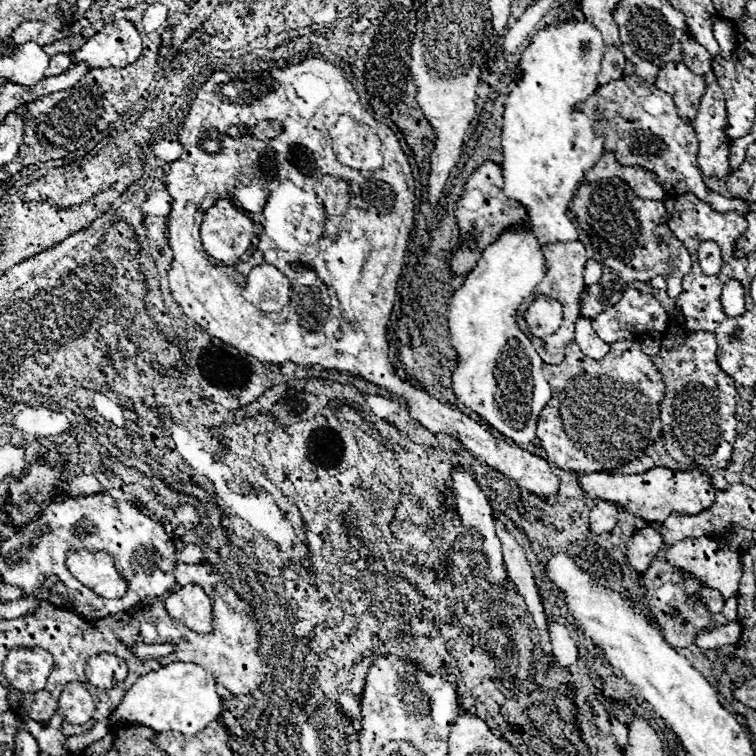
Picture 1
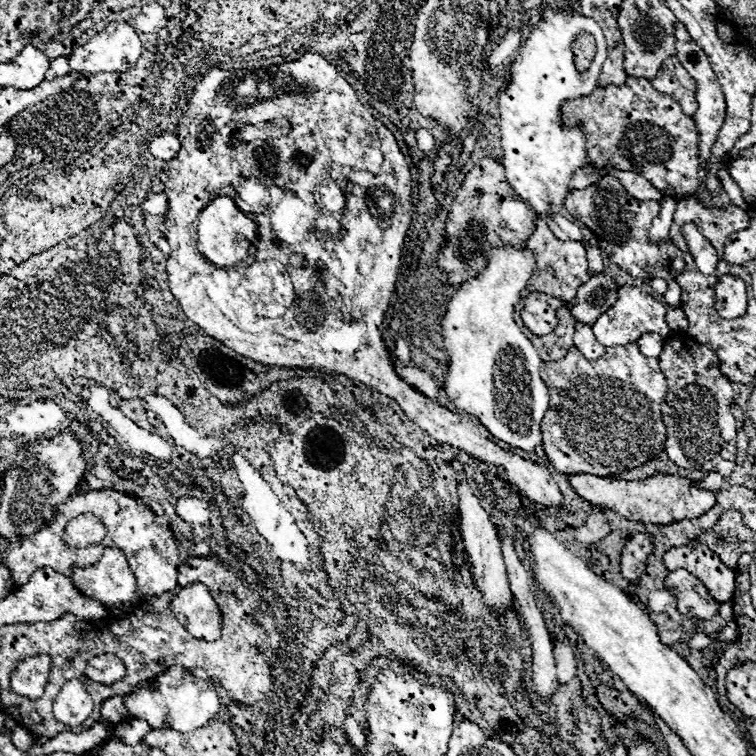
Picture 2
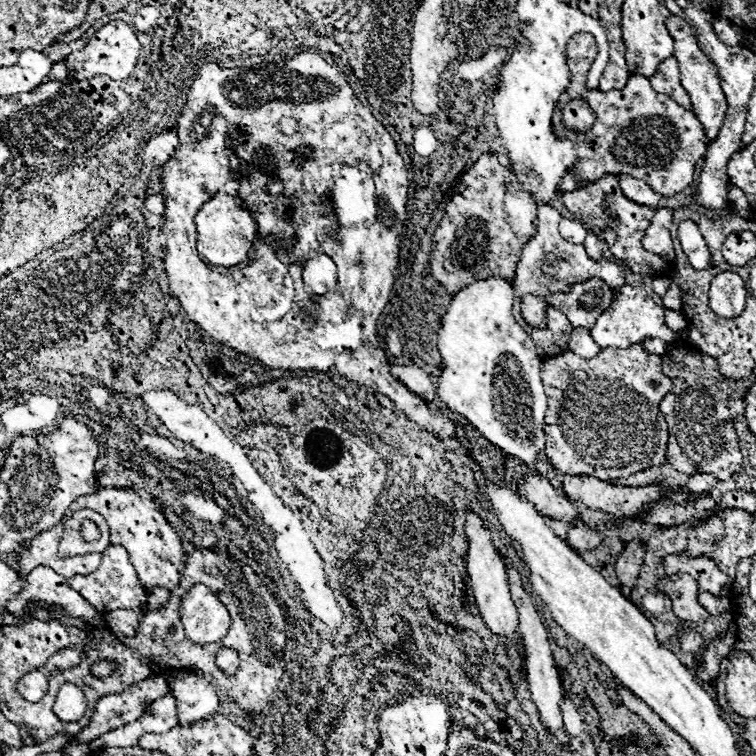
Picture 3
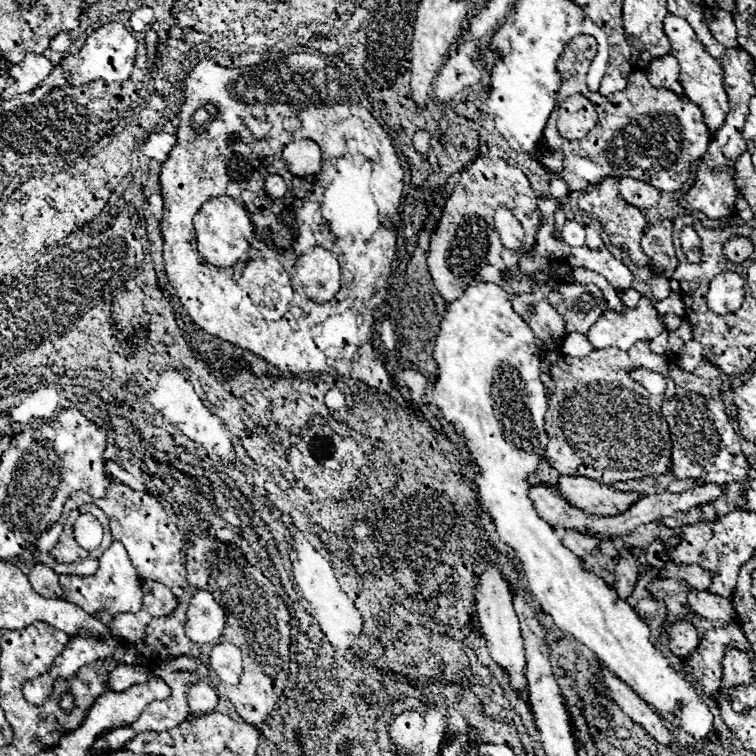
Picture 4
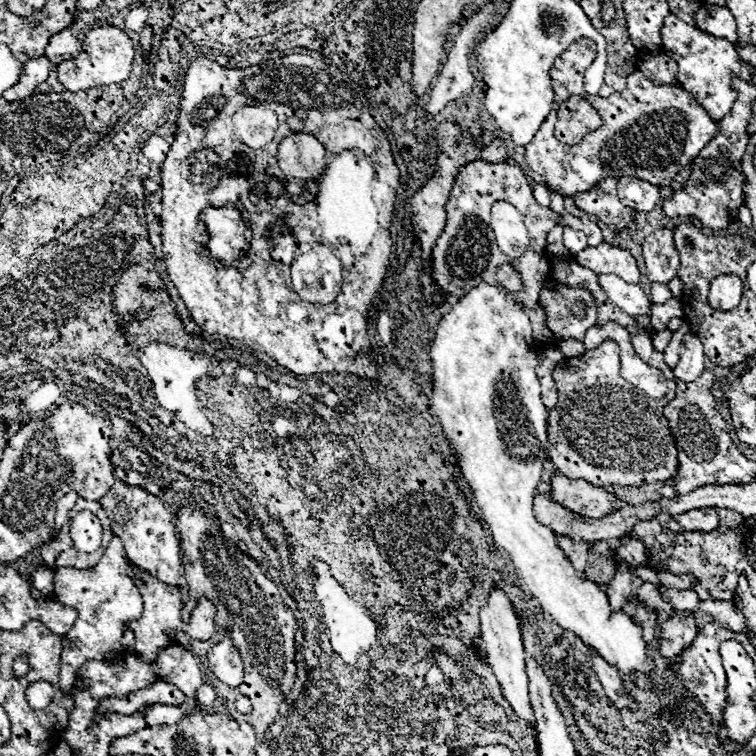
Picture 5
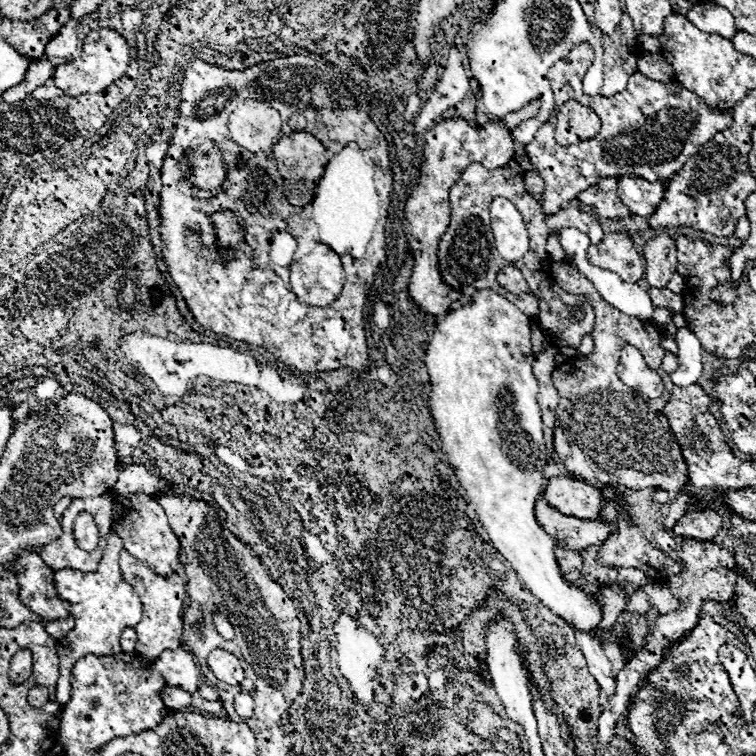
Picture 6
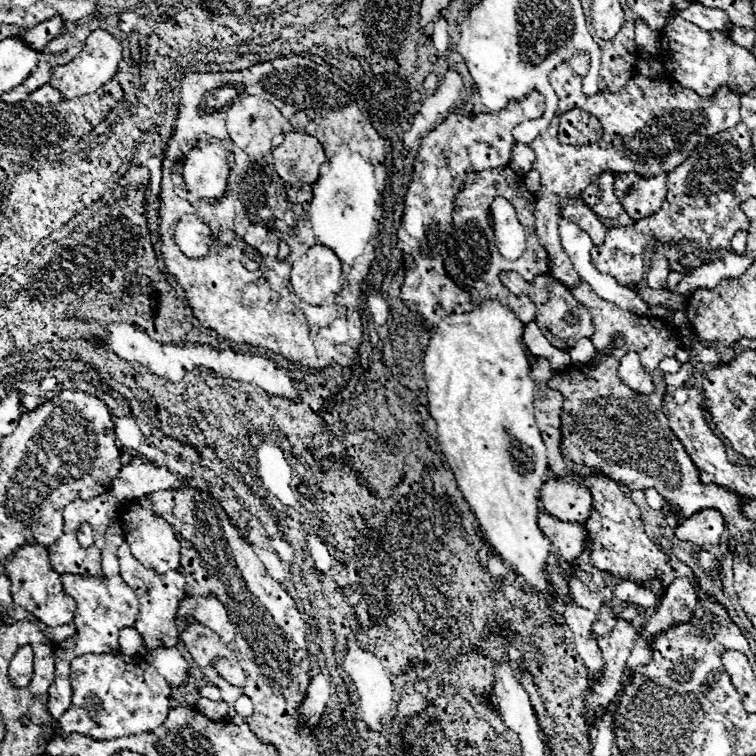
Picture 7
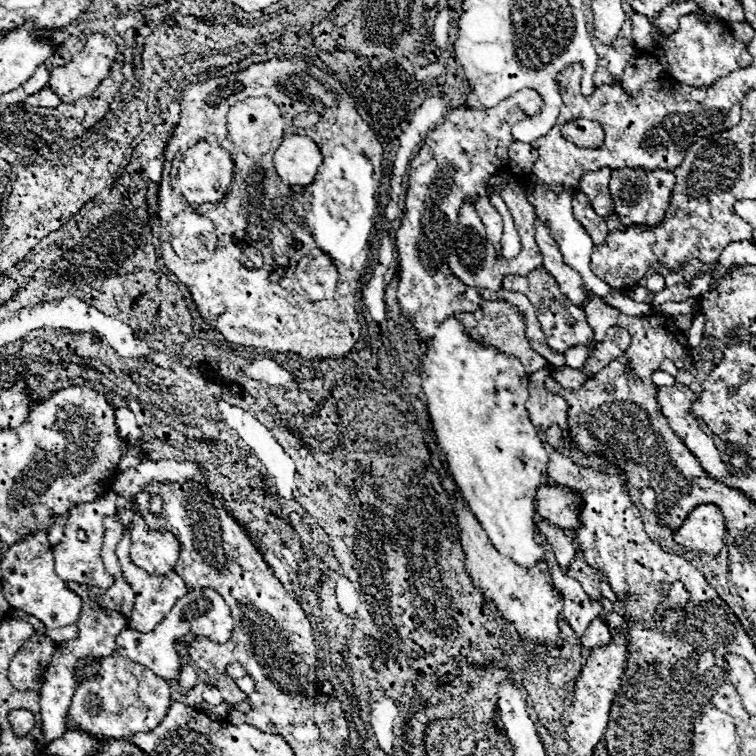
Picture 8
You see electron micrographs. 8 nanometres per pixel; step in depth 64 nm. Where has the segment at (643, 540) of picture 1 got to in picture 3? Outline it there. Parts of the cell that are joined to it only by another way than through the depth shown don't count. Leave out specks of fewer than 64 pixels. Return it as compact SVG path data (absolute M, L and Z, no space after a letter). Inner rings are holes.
M638 540L626 544L622 554L618 556L616 574L618 574L620 586L624 590L632 590L634 588L638 572L640 572L640 566L642 566L642 556L644 556L644 546Z

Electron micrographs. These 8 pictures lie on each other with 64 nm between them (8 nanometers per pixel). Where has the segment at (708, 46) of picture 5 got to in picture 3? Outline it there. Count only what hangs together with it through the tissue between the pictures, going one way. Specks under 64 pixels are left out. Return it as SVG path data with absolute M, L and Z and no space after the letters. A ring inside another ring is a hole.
M672 14L670 20L666 20L666 28L670 30L670 36L674 38L674 56L678 58L678 64L680 64L680 70L682 70L682 86L686 88L688 96L690 96L690 102L692 102L692 108L696 110L696 116L698 120L702 122L704 130L706 130L706 140L712 142L716 136L718 136L718 130L724 122L724 116L726 116L726 96L720 88L720 76L718 76L718 68L716 64L700 50L690 26Z

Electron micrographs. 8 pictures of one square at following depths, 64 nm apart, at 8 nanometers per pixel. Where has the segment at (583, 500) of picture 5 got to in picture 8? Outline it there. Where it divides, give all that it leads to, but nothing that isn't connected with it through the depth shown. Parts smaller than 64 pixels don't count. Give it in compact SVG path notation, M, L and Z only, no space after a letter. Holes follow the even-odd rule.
M540 486L536 494L536 512L552 526L564 526L564 530L578 528L578 502L572 492L556 486Z

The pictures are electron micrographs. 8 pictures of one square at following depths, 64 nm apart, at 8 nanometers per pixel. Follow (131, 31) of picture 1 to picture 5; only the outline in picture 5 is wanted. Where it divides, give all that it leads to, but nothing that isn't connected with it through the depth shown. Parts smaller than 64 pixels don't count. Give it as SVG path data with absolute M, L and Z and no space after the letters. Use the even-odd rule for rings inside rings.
M100 26L86 34L80 56L74 60L60 62L56 72L58 72L58 82L68 92L78 92L78 90L90 90L96 86L108 86L126 80L132 70L132 62L134 62L132 40L118 26Z

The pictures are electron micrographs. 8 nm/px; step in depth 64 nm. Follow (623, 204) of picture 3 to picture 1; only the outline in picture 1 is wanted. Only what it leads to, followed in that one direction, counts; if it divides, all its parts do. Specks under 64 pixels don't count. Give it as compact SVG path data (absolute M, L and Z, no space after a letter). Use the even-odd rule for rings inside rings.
M608 178L580 186L568 206L568 210L578 218L580 228L594 240L604 240L606 244L594 244L602 252L602 264L612 270L614 276L602 276L596 292L596 284L588 286L580 294L580 316L594 318L606 308L618 302L618 294L628 282L646 282L654 276L664 276L668 280L668 296L676 300L680 296L680 282L690 272L692 260L688 250L680 240L672 236L666 226L658 226L658 220L666 214L666 208L658 200L638 198L620 178Z

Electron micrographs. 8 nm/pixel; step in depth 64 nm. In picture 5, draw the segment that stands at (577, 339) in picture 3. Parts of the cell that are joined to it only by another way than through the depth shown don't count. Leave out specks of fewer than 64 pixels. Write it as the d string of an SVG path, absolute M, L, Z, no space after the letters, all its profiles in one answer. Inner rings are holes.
M566 340L566 342L562 342L562 344L560 344L560 350L562 350L564 358L566 358L566 356L582 356L582 352L586 352L584 346L582 346L582 342L576 342L576 340Z

